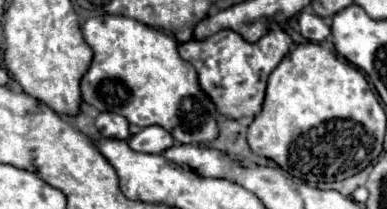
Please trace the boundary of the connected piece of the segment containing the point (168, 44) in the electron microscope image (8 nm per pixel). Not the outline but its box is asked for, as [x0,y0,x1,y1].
[80,16,218,144]

